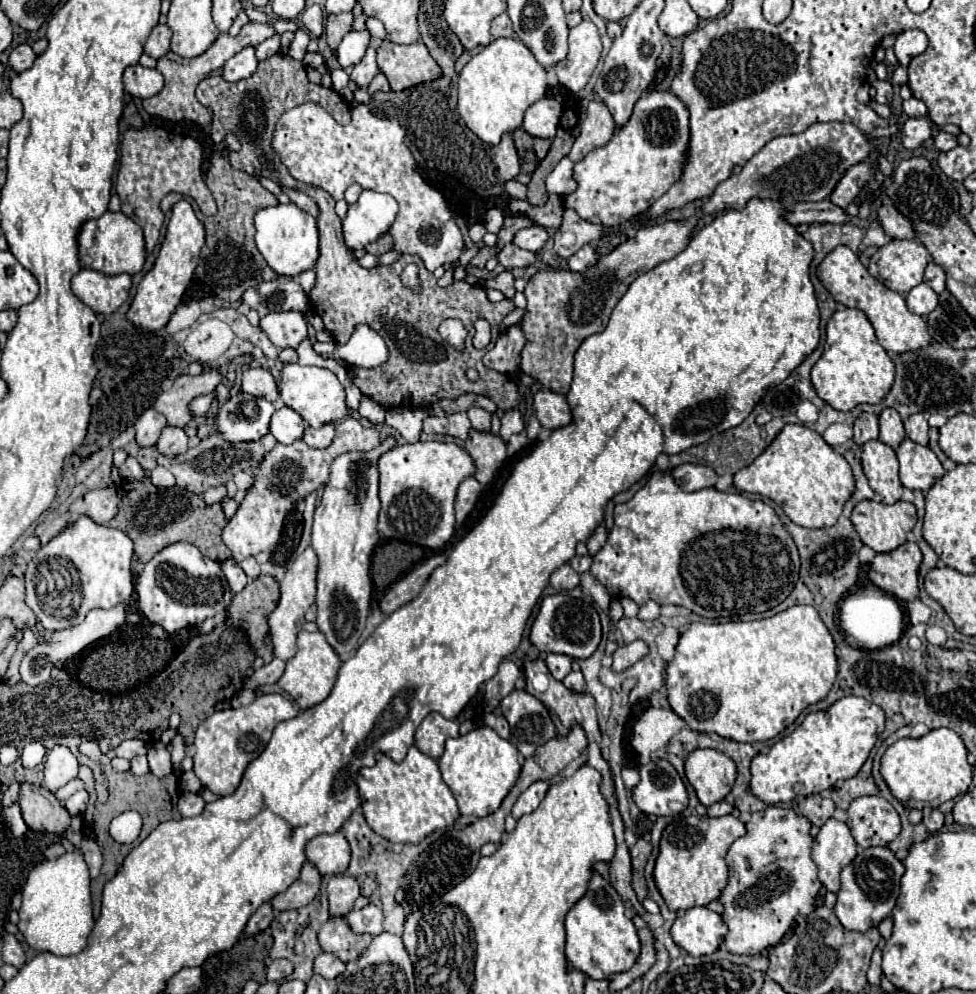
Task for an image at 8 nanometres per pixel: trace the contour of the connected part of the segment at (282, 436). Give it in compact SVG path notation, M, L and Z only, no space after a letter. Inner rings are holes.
M280 407L276 409L276 413L272 415L272 421L270 421L270 433L276 437L278 443L282 445L290 445L294 443L296 439L302 437L306 429L306 423L304 419L290 407Z

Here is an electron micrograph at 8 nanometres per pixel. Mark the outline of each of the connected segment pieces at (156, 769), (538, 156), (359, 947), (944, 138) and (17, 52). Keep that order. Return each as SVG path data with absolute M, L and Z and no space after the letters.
M150 747L148 749L148 763L150 763L150 771L156 777L166 777L172 773L170 751L166 747Z
M522 127L516 129L512 133L518 155L520 155L520 163L522 163L522 171L524 173L534 173L536 167L540 165L540 161L546 157L548 149L550 149L550 139L540 139L540 137L532 137L530 133L526 133Z
M330 917L318 931L318 943L322 951L336 955L344 963L356 959L370 945L370 939L372 937L366 933L354 933L346 917Z
M940 131L940 133L934 137L934 145L936 145L936 149L940 149L940 151L950 151L950 149L954 149L954 147L958 145L958 141L956 141L956 135L950 135L950 133Z
M26 43L18 45L18 47L10 53L10 57L8 57L10 67L12 67L16 73L22 73L22 71L30 69L30 67L34 65L34 59L36 59L36 55L34 55L32 47L26 45Z

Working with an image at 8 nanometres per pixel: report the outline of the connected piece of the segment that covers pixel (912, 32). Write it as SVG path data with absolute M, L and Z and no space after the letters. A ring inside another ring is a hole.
M908 29L908 31L902 31L894 43L894 51L896 51L896 57L900 61L900 65L908 65L914 57L922 55L924 51L928 49L928 37L924 31L920 29Z

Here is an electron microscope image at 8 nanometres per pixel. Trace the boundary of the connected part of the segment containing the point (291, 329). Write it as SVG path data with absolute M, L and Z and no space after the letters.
M268 313L260 319L260 329L280 349L296 349L306 339L306 319L302 313Z

